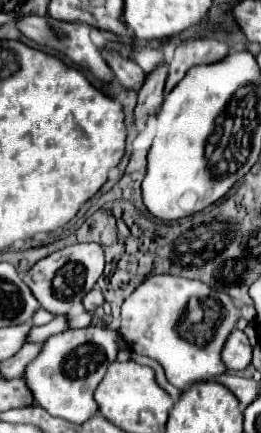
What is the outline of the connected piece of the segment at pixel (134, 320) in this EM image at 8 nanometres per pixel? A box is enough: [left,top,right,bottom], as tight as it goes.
[120,275,238,391]

